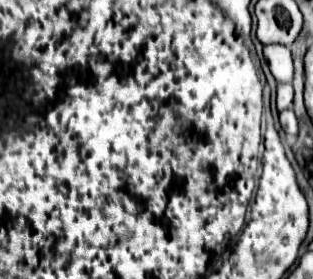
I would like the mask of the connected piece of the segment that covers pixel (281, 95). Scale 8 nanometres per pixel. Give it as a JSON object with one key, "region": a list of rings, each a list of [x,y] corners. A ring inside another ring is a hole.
{"region":[[[291,84],[277,86],[277,108],[279,108],[279,112],[283,112],[291,106],[293,106],[293,86]]]}

